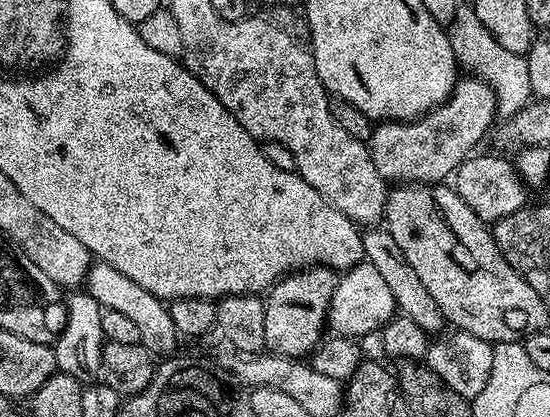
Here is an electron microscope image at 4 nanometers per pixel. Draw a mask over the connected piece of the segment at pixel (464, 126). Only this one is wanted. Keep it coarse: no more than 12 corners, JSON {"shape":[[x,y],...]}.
{"shape":[[479,78],[421,119],[379,122],[380,177],[441,184],[495,126]]}

